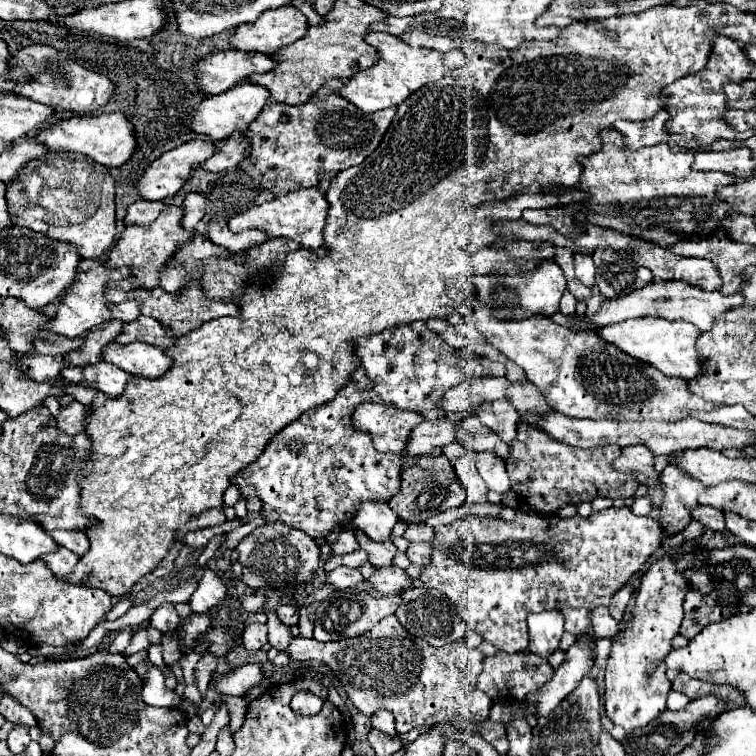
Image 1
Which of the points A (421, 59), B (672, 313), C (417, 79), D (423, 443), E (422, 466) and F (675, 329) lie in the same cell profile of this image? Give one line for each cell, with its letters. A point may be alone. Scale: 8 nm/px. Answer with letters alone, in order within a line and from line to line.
A C
B
D
E
F

